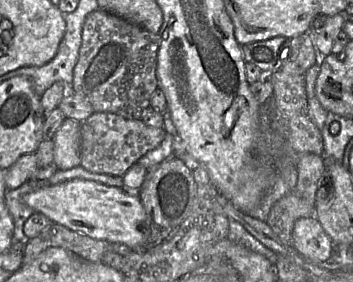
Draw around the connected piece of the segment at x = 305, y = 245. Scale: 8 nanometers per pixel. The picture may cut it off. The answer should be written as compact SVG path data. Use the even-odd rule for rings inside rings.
M315 217L300 218L294 223L292 247L313 263L328 263L332 259L333 242Z

